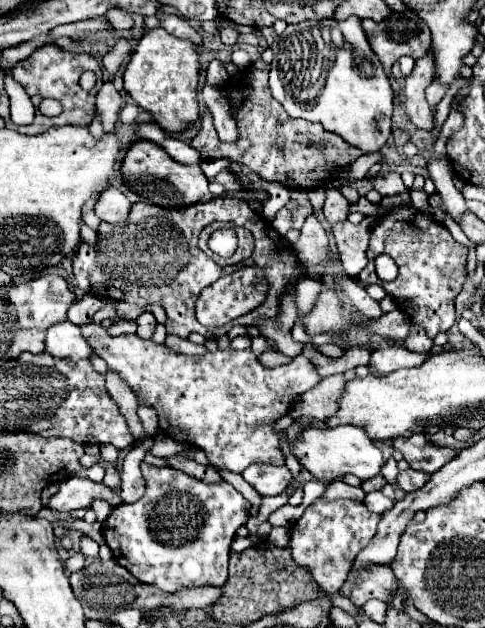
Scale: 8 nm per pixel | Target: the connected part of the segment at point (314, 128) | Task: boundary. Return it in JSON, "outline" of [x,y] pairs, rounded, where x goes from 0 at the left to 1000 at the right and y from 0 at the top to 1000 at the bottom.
{"outline":[[[540,94],[515,100],[495,123],[482,123],[470,132],[470,142],[458,139],[462,151],[470,154],[478,186],[491,202],[491,225],[458,228],[445,218],[445,205],[437,196],[437,183],[429,174],[416,180],[416,205],[396,221],[396,234],[416,244],[416,256],[445,256],[445,253],[474,253],[482,260],[515,266],[532,275],[544,288],[581,291],[594,301],[643,304],[656,298],[676,298],[685,282],[730,260],[746,240],[713,228],[701,215],[664,205],[660,196],[639,196],[627,189],[598,189],[586,170],[561,154],[553,142],[553,113],[557,104]]]}

